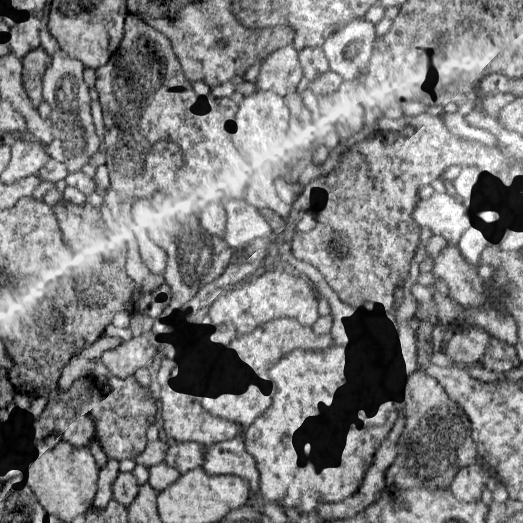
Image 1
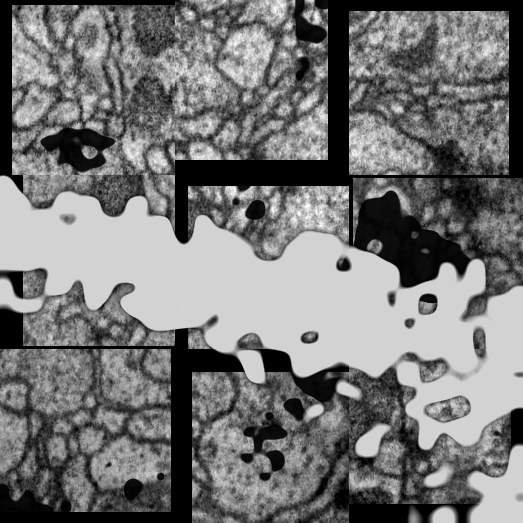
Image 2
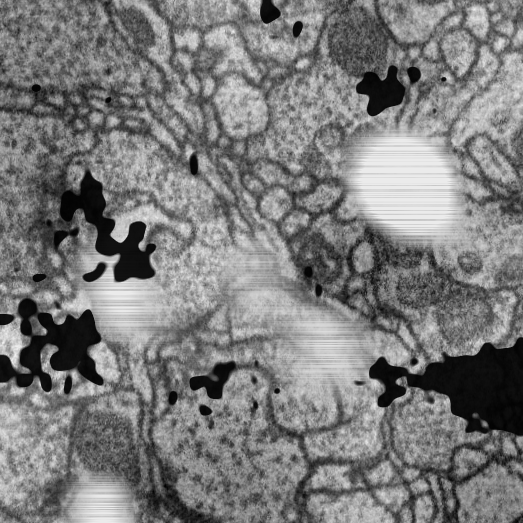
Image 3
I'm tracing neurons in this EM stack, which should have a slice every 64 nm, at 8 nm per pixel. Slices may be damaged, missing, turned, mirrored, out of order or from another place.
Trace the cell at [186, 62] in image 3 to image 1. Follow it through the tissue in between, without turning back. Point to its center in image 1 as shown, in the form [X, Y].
[329, 83]

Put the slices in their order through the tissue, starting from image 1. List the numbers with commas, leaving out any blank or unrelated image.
1, 2, 3

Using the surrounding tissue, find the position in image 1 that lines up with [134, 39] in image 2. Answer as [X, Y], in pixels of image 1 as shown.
[112, 95]

